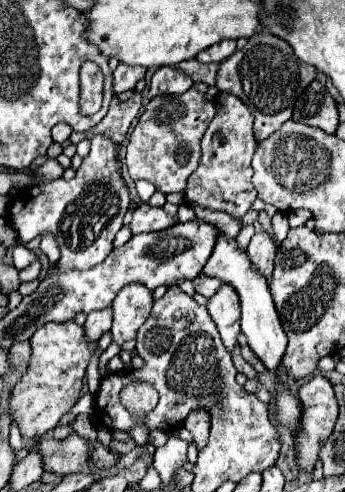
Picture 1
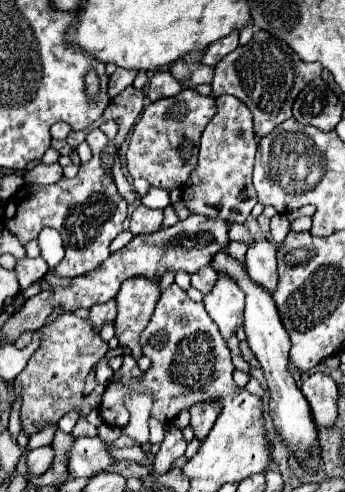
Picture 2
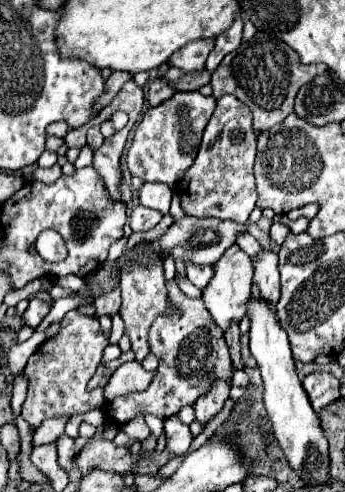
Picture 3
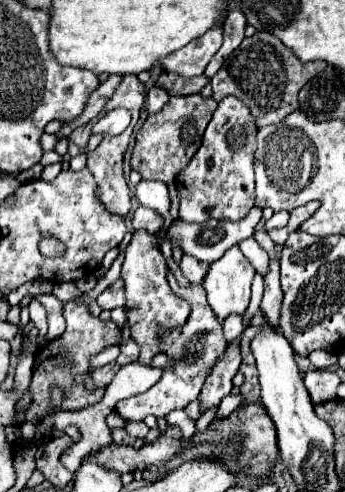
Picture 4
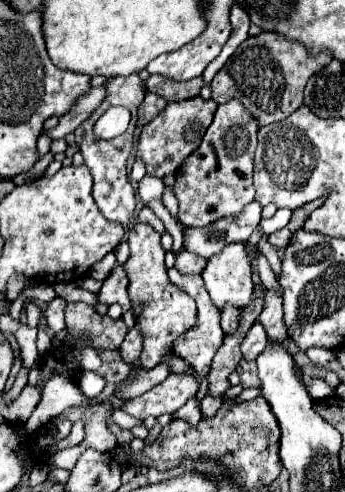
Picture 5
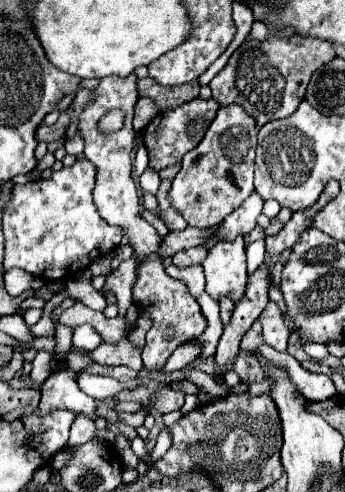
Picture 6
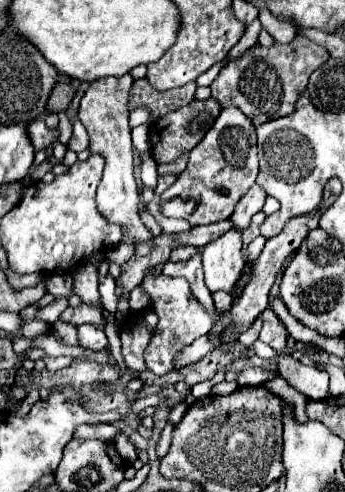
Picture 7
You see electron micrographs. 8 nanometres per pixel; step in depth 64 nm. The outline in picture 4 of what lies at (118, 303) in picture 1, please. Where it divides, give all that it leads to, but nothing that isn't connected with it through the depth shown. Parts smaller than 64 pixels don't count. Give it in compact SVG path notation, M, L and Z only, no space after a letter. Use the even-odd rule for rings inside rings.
M136 230L132 234L132 242L126 250L126 260L122 264L122 280L126 286L126 318L130 324L132 340L140 348L140 364L150 364L152 356L158 354L158 332L160 328L174 328L186 322L190 314L190 306L186 300L178 298L168 282L166 282L166 260L160 252L158 240L146 232L146 230Z

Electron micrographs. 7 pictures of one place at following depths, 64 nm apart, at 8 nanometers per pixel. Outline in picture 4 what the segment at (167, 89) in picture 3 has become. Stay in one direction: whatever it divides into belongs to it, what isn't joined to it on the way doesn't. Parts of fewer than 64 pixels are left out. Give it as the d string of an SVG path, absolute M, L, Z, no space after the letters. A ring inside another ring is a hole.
M152 86L152 88L148 90L148 96L146 96L146 110L148 110L148 114L158 112L158 110L168 102L168 98L170 98L170 94L164 92L164 88Z

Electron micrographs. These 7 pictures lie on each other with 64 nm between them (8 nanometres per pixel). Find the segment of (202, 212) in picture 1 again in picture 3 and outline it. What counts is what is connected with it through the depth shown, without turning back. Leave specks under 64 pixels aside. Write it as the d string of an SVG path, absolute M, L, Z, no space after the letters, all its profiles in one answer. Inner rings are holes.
M244 232L244 234L240 234L240 236L236 236L236 244L248 254L248 256L254 256L254 254L258 254L260 252L260 244L248 234L248 232Z

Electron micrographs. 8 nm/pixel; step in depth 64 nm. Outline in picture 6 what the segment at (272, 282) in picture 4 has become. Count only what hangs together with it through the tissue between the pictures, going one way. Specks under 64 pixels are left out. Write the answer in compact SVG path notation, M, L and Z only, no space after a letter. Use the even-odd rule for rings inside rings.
M270 300L258 320L260 320L260 324L262 324L264 342L270 344L272 348L276 348L278 352L286 352L290 328L288 328L288 324L286 324L286 320L284 320L284 314L282 314L280 308L276 306L276 302Z

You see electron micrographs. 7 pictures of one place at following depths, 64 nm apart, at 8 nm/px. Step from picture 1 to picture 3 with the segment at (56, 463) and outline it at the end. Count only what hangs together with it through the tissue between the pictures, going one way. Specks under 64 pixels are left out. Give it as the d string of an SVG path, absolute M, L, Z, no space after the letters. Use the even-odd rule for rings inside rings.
M100 436L86 440L76 454L76 466L80 468L82 476L92 468L126 474L128 470L132 470L136 460L138 458L132 458L128 448L118 448L114 442L108 442Z

